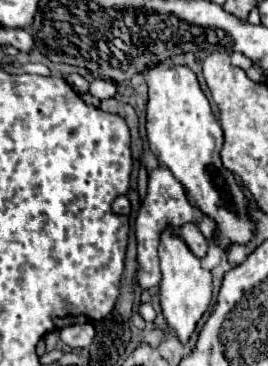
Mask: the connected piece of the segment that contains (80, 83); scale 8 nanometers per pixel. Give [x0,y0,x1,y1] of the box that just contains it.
[66,73,89,93]

